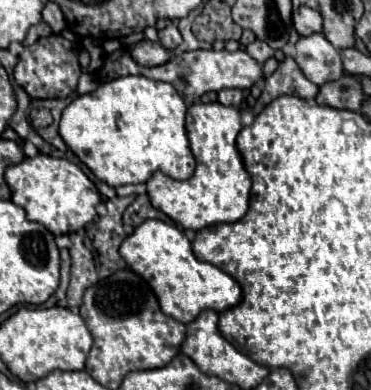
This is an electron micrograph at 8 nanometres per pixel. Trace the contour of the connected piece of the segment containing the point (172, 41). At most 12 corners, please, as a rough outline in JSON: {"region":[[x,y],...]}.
{"region":[[173,24],[159,32],[159,40],[167,50],[183,42]]}

